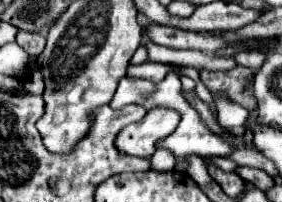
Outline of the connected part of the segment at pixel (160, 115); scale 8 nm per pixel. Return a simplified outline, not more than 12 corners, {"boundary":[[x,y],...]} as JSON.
{"boundary":[[155,107],[119,133],[123,153],[151,157],[155,143],[181,121],[175,109]]}

